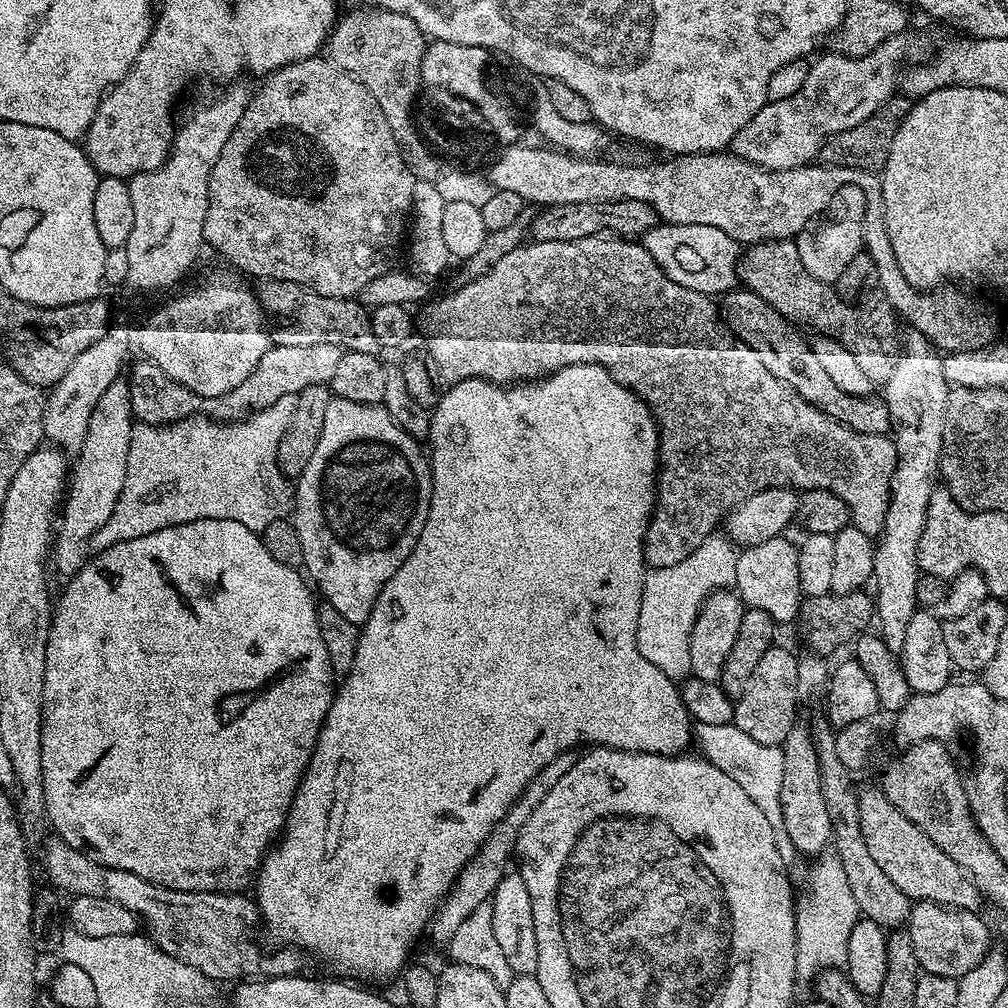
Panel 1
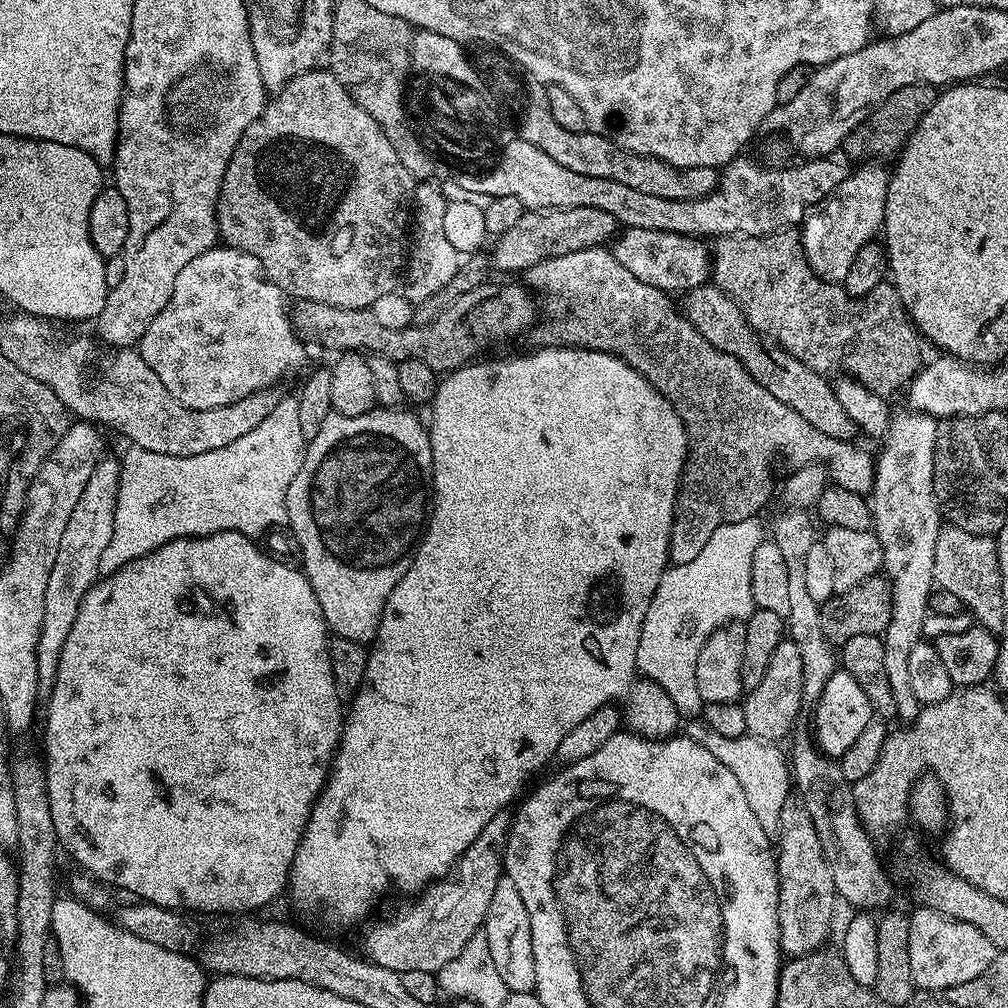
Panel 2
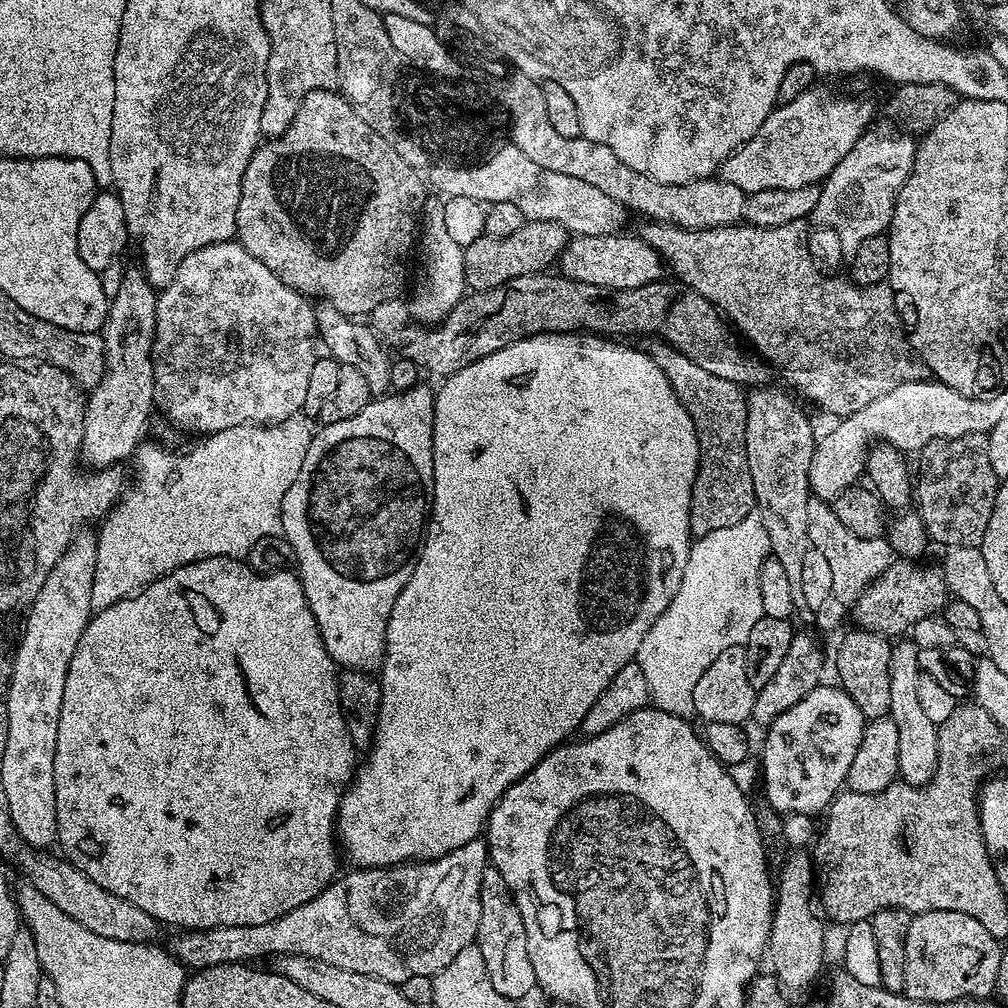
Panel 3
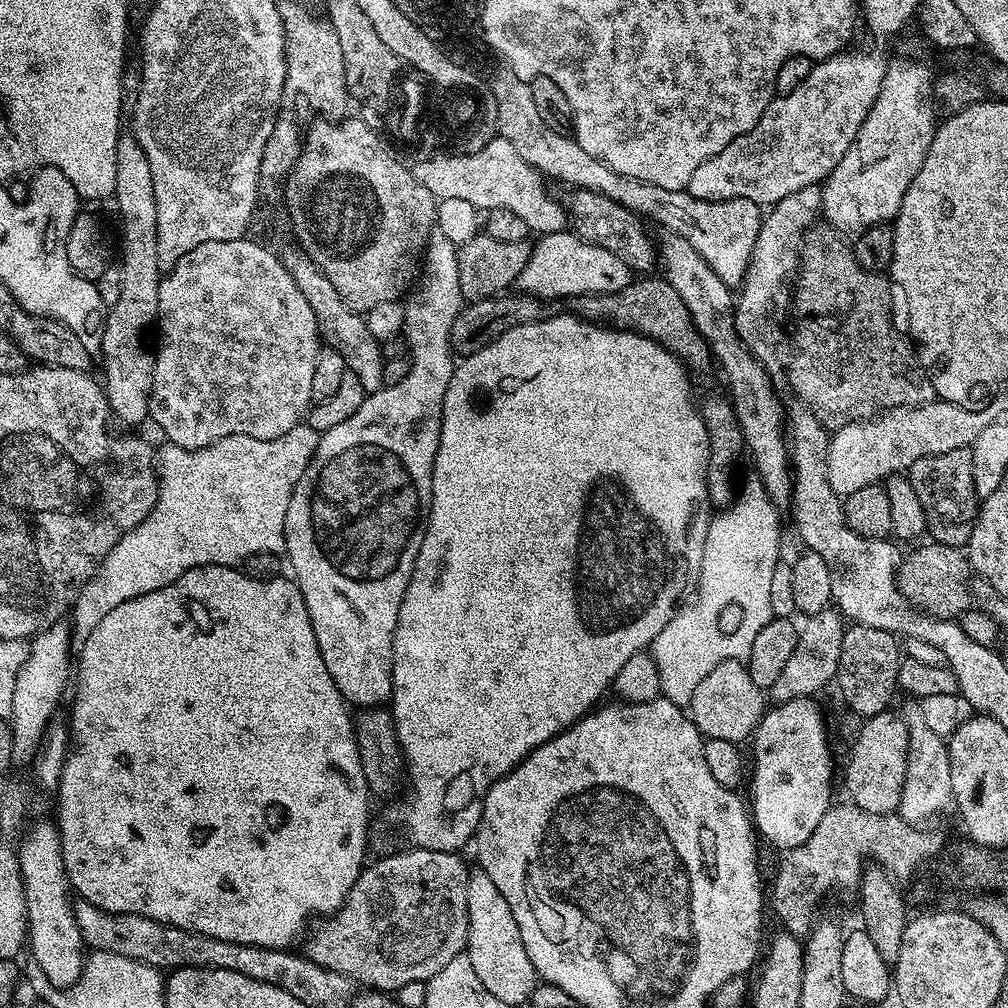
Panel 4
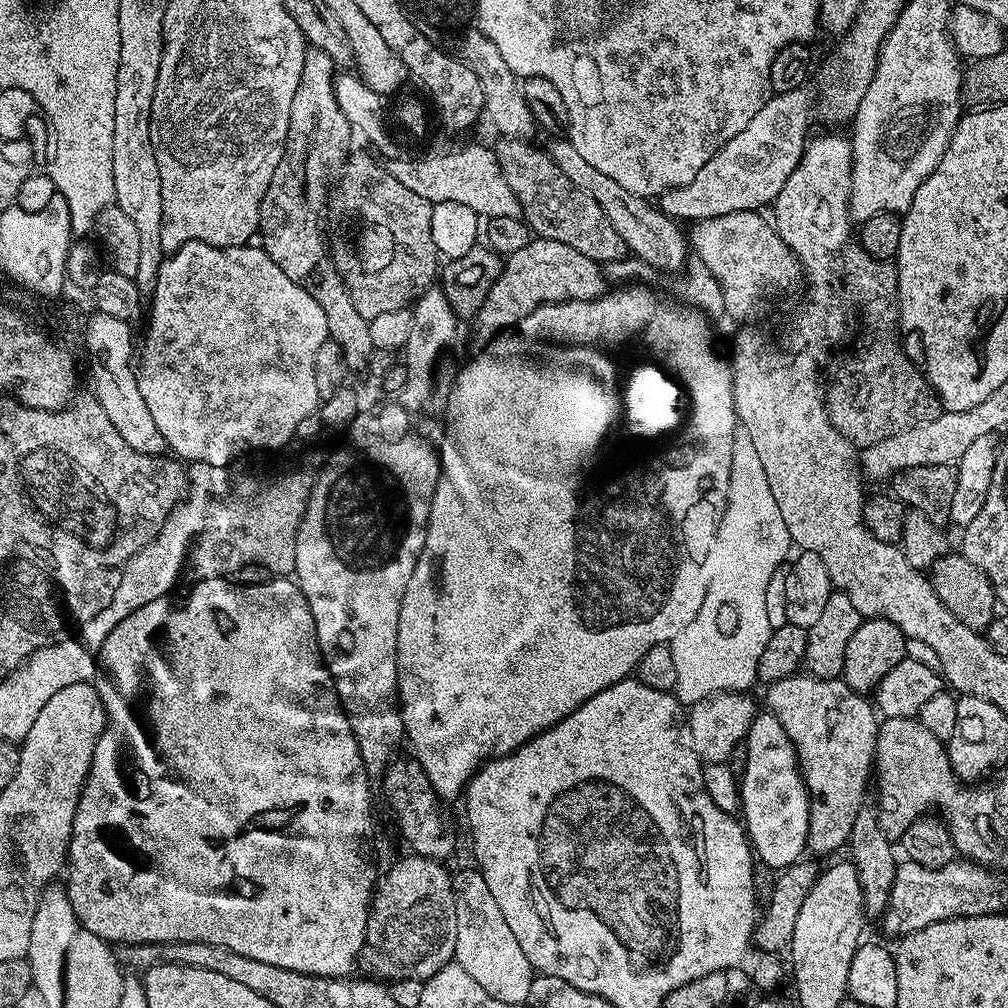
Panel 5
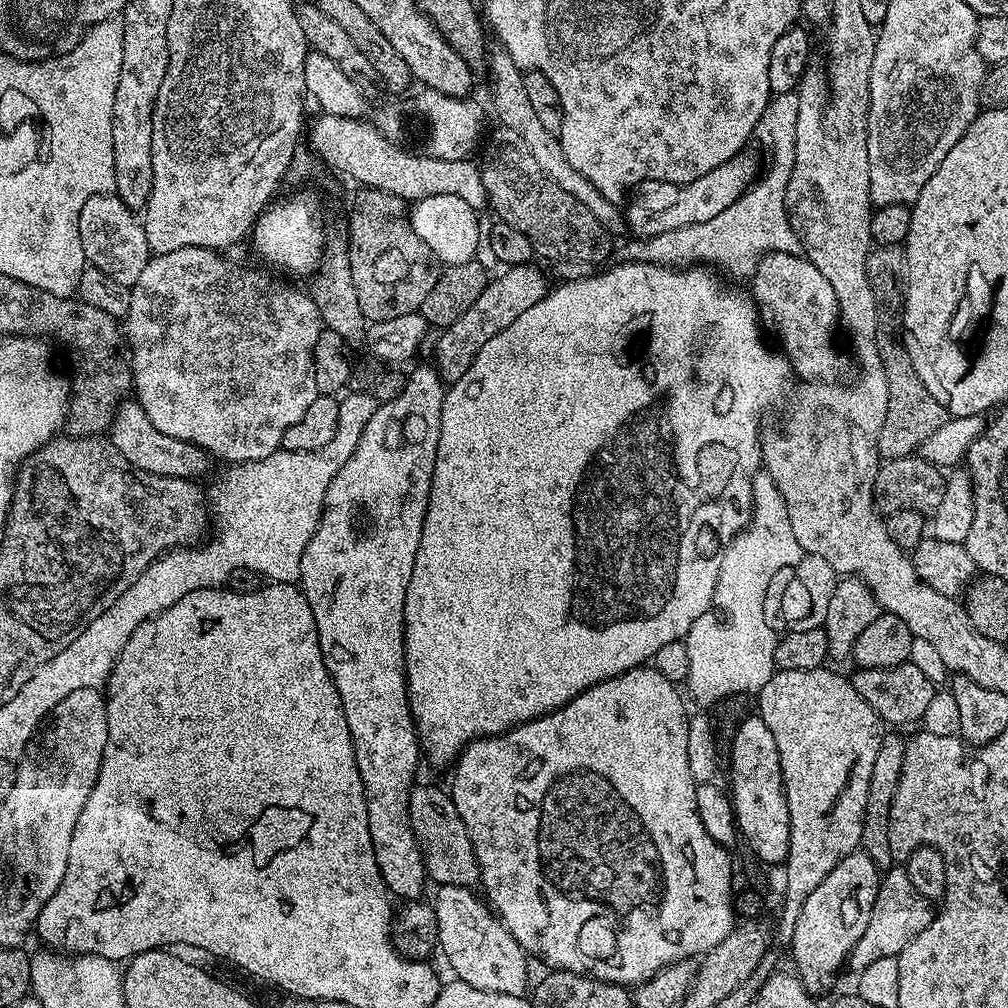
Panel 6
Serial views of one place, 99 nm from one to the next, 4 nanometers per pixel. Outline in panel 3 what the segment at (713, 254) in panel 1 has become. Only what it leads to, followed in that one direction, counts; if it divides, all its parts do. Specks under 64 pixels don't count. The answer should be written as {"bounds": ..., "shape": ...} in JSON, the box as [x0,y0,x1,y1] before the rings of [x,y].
{"bounds":[558,233,666,289],"shape":[[[612,233],[610,235],[584,235],[573,237],[558,261],[559,269],[574,281],[589,282],[612,289],[630,289],[646,286],[666,276],[666,265],[660,255],[640,239],[639,235]]]}

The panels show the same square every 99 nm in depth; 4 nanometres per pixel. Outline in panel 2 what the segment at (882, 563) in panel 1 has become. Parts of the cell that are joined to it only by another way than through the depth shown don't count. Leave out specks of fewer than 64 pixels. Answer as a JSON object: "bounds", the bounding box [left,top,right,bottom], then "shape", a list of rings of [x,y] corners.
{"bounds":[870,410,942,722],"shape":[[[907,410],[891,417],[883,437],[884,453],[875,457],[876,477],[870,503],[872,528],[882,546],[883,575],[892,583],[892,617],[882,634],[886,650],[886,675],[894,690],[896,716],[911,722],[921,704],[910,687],[910,652],[924,636],[924,620],[929,614],[928,599],[934,591],[934,546],[942,527],[940,503],[934,494],[934,446],[937,417]]]}

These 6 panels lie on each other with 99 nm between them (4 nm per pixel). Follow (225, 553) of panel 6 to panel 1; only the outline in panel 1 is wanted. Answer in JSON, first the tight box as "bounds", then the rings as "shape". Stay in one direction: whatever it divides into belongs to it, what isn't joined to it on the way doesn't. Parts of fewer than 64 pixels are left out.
{"bounds":[91,396,296,552],"shape":[[[283,396],[269,408],[253,412],[239,422],[221,422],[197,414],[167,426],[137,423],[132,429],[126,486],[122,486],[122,494],[110,522],[92,535],[91,551],[104,552],[118,542],[142,538],[146,534],[154,534],[154,530],[166,530],[202,518],[242,522],[242,526],[257,534],[263,533],[270,522],[285,519],[293,511],[294,496],[290,491],[289,477],[280,472],[276,455],[282,434],[290,426],[290,418],[294,418],[295,409],[296,396]]]}

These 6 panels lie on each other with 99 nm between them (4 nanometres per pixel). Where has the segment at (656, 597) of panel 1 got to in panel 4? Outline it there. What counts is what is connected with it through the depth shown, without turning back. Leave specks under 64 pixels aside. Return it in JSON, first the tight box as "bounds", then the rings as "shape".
{"bounds":[650,478,782,706],"shape":[[[759,478],[751,479],[745,482],[741,492],[739,489],[735,493],[730,507],[721,511],[724,513],[717,520],[715,517],[709,523],[708,533],[704,536],[704,550],[698,556],[698,579],[694,584],[694,595],[687,603],[677,608],[674,618],[666,622],[662,634],[658,634],[658,638],[654,638],[650,646],[652,657],[658,666],[663,699],[681,706],[691,705],[694,690],[698,690],[698,682],[702,682],[702,678],[706,678],[706,674],[710,674],[710,670],[714,670],[718,662],[747,661],[750,646],[754,646],[754,638],[758,638],[762,626],[774,619],[770,606],[770,577],[774,575],[777,564],[782,560],[781,513],[766,494]]]}

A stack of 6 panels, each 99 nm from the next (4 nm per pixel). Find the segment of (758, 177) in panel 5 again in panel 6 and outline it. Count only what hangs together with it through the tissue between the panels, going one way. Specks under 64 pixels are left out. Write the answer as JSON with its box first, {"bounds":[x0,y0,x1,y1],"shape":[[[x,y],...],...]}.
{"bounds":[626,154,758,230],"shape":[[[748,154],[733,157],[722,162],[710,174],[702,178],[694,178],[689,184],[675,184],[665,180],[647,181],[646,191],[640,190],[627,201],[626,208],[634,208],[642,198],[650,198],[652,206],[668,206],[668,230],[679,227],[694,226],[698,222],[710,222],[710,218],[718,218],[726,206],[730,206],[753,184],[758,176],[758,167]]]}

